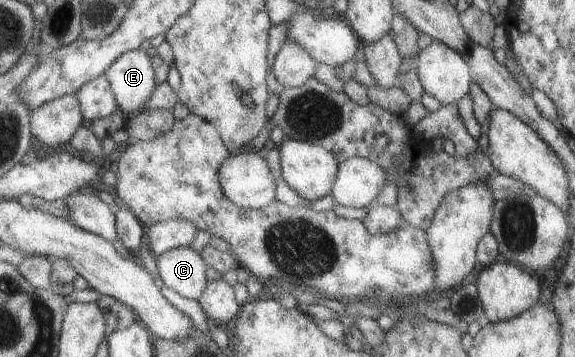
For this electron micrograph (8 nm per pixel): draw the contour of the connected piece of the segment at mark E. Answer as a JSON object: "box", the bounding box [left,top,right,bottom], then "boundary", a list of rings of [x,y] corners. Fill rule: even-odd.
{"box":[105,49,158,115],"boundary":[[[143,49],[123,54],[105,74],[120,109],[130,115],[147,108],[147,101],[158,86],[151,56]]]}

